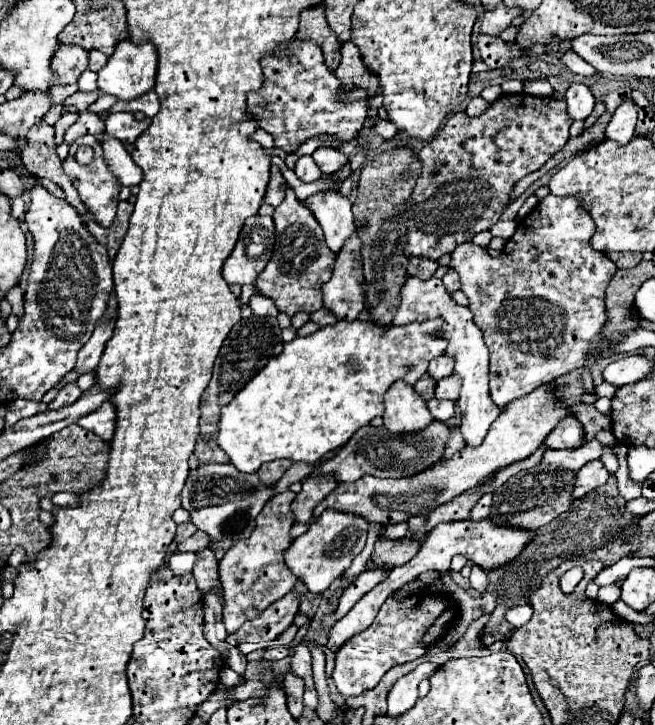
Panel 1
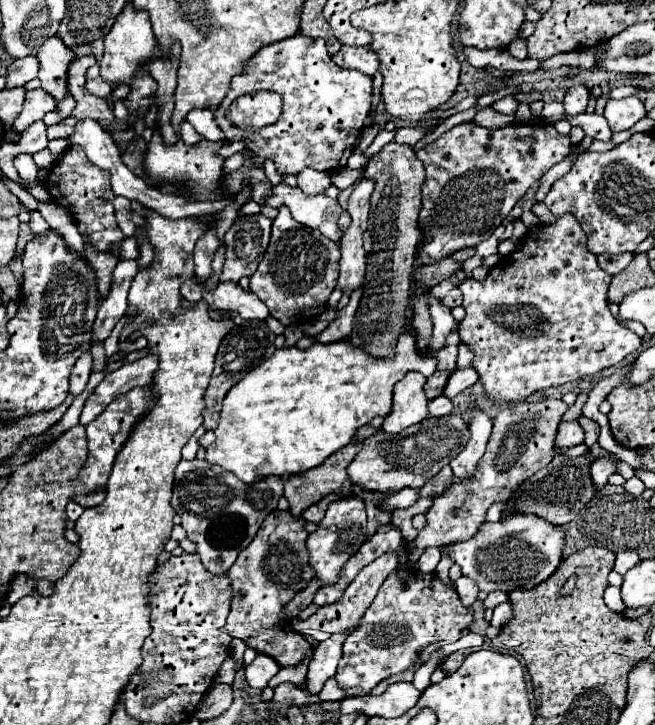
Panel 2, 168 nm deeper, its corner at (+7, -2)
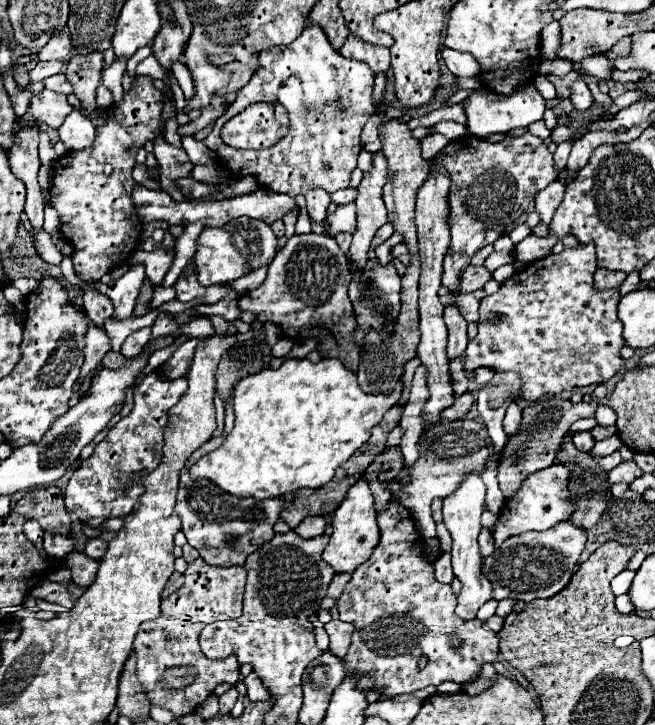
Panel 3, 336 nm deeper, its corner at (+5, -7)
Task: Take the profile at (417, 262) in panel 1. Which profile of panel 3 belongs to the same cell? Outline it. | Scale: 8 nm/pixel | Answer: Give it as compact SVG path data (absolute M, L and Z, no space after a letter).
M468 266L462 276L460 276L460 294L468 294L474 292L478 288L482 288L488 280L492 278L490 272L486 272L484 266Z

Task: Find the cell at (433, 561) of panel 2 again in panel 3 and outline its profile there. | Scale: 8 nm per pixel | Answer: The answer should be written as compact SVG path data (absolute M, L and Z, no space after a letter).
M442 554L436 562L434 562L434 568L436 568L436 580L438 582L444 582L444 584L450 584L454 574L452 574L452 564L450 564L450 554Z

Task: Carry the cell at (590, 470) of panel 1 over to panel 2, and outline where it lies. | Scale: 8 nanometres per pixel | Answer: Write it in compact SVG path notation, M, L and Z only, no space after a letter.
M596 459L590 467L590 473L592 473L596 489L602 489L606 485L608 477L616 473L616 461L614 459Z

